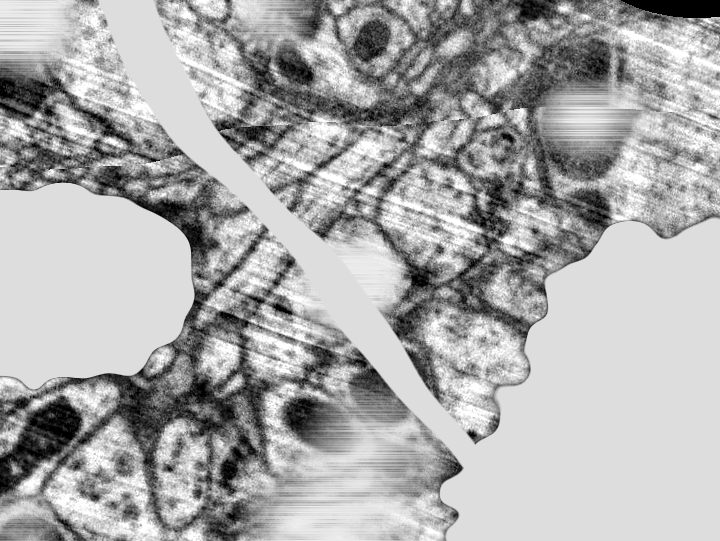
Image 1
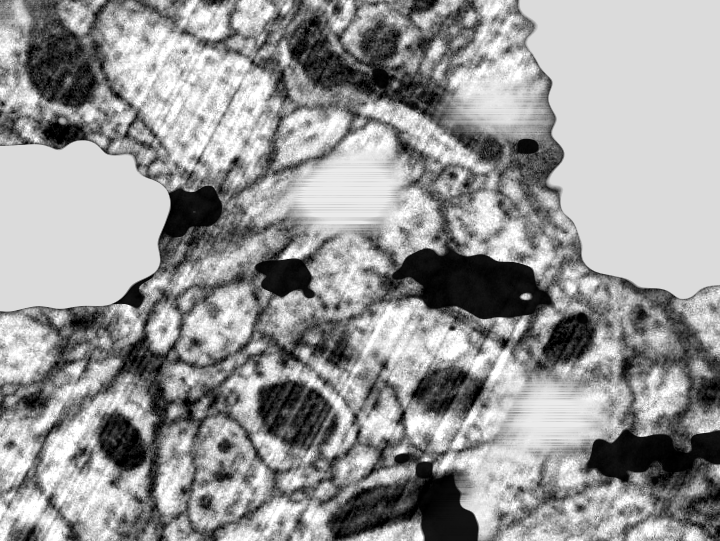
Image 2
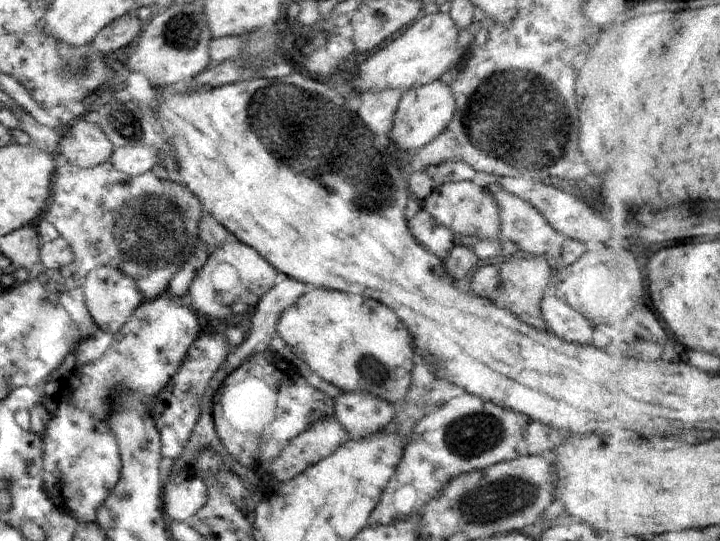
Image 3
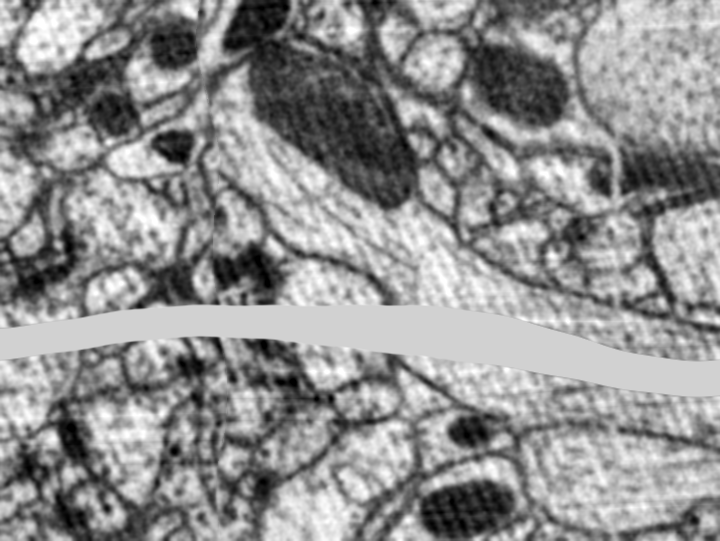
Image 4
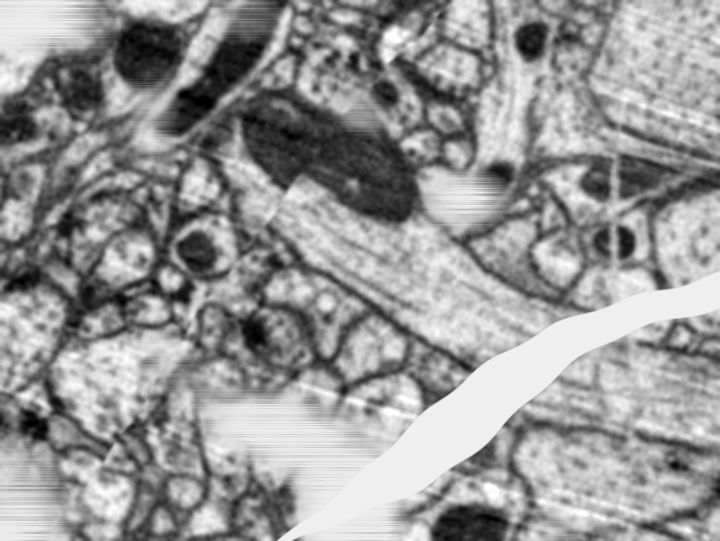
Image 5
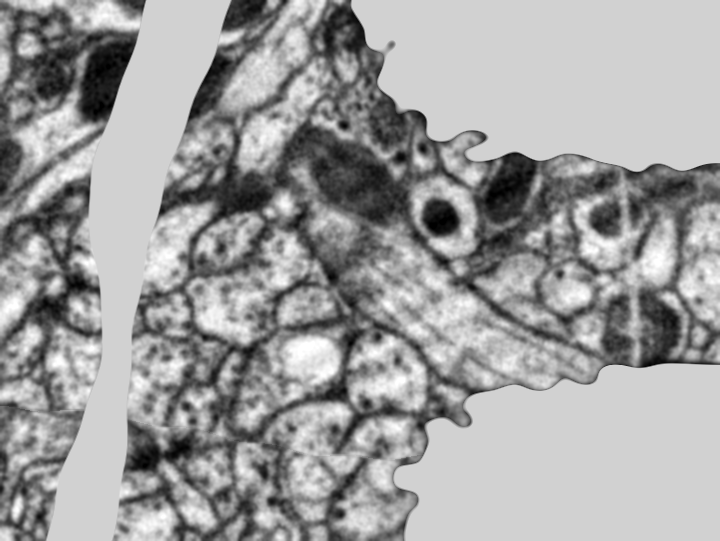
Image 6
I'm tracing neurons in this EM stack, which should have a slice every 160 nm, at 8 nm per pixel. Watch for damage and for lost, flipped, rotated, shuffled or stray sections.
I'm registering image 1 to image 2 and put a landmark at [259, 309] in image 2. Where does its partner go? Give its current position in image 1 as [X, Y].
[258, 321]

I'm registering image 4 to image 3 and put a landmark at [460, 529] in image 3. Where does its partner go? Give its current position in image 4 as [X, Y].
[458, 530]

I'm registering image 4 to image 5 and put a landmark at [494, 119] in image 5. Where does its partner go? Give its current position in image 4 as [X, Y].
[492, 102]

